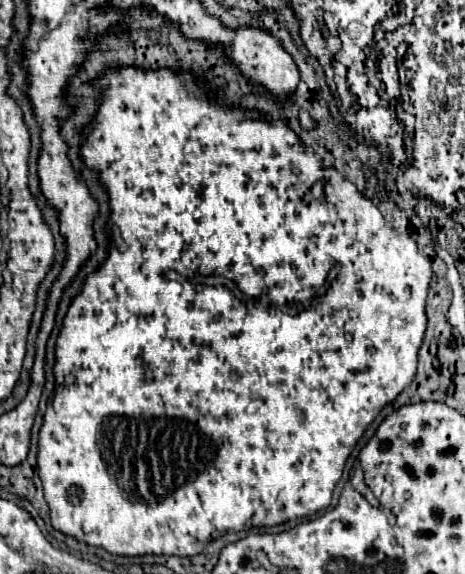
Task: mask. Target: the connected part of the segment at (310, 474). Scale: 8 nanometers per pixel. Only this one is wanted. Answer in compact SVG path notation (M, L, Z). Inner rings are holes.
M125 68L121 72L107 72L107 76L97 82L97 86L103 88L103 104L99 106L99 118L93 124L93 128L89 130L89 138L87 138L85 146L81 148L81 158L85 160L87 166L97 168L101 172L101 182L107 186L107 192L111 198L111 222L115 226L119 226L123 242L127 244L127 248L125 250L113 248L109 252L109 258L105 260L105 264L85 280L83 292L71 302L67 316L65 316L65 322L63 322L63 328L61 328L61 334L57 338L55 392L53 392L53 398L49 400L49 406L45 412L45 422L43 422L41 432L39 432L39 454L37 454L37 466L39 466L43 490L45 490L45 500L47 500L49 510L51 510L51 526L55 530L67 534L67 536L73 536L79 542L85 542L85 544L97 546L97 548L105 548L109 554L115 554L115 556L147 556L147 554L197 556L217 536L221 536L225 532L241 532L241 530L253 528L253 518L255 518L255 526L275 526L275 524L281 524L287 520L305 518L305 516L311 516L319 510L325 510L331 504L333 488L339 482L343 468L345 468L345 462L347 462L349 454L353 452L355 444L361 440L361 436L365 434L369 424L377 418L377 414L387 404L391 404L415 376L417 352L419 352L419 346L423 342L425 324L427 324L425 298L427 298L427 288L429 288L429 280L431 280L431 264L427 262L427 258L423 258L417 252L415 238L411 234L399 234L397 230L389 228L385 224L381 212L377 210L377 206L371 200L363 198L351 182L343 180L341 176L337 178L331 172L325 176L325 170L317 162L313 152L305 150L303 144L299 142L299 138L293 132L285 130L283 122L277 122L277 124L261 122L259 114L255 114L255 112L247 112L247 110L239 110L239 108L237 110L221 108L221 106L213 104L209 100L209 96L197 88L197 78L193 74L175 74L171 70L141 72L135 68ZM321 178L325 178L323 198L315 200L315 198L311 198L311 188Z

